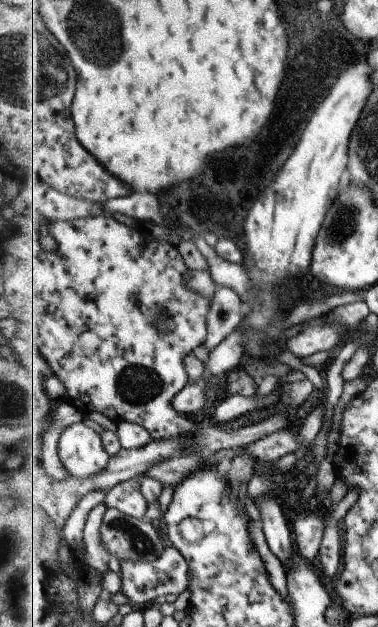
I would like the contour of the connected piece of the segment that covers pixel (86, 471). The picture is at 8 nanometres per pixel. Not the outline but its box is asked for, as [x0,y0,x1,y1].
[59,421,111,479]

